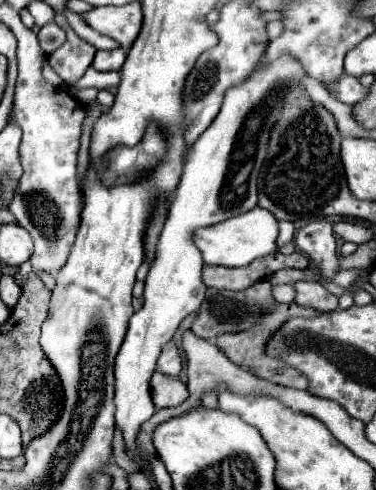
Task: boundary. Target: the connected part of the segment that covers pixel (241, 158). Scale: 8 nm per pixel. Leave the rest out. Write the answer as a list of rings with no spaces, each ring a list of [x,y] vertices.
[[[287,55],[279,57],[271,65],[255,69],[243,85],[237,85],[235,89],[229,89],[225,93],[225,101],[223,101],[219,115],[213,119],[213,123],[199,135],[199,139],[189,149],[181,183],[175,191],[175,199],[169,207],[163,231],[157,241],[155,259],[151,261],[149,275],[145,279],[145,295],[143,295],[145,303],[143,303],[141,311],[133,313],[133,317],[129,319],[129,329],[127,329],[125,341],[119,347],[119,353],[115,357],[115,407],[117,407],[115,425],[123,429],[125,445],[129,449],[133,449],[137,445],[137,435],[139,435],[141,423],[147,421],[155,413],[155,405],[151,401],[151,391],[149,391],[149,381],[157,369],[157,359],[159,359],[161,347],[167,341],[171,341],[179,323],[189,313],[197,311],[205,297],[207,287],[201,281],[203,257],[201,257],[201,251],[193,243],[193,233],[199,227],[217,225],[225,219],[231,219],[235,215],[241,215],[241,213],[257,207],[257,173],[267,155],[267,137],[269,137],[271,125],[275,125],[275,121],[279,119],[279,113],[281,113],[281,107],[287,101],[307,97],[307,93],[301,87],[303,77],[305,77],[303,65],[299,65],[299,61],[295,61],[293,57],[287,57]]]

